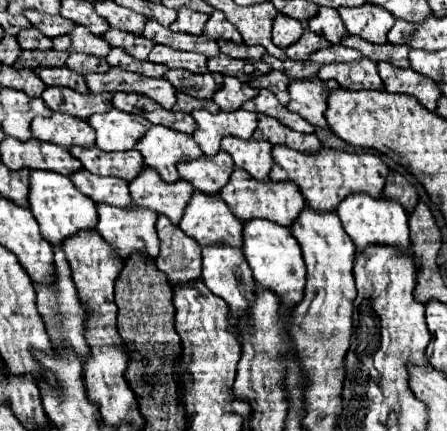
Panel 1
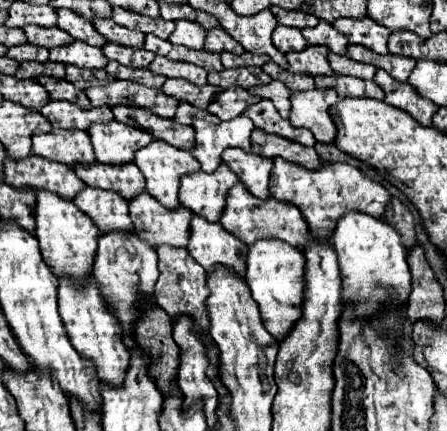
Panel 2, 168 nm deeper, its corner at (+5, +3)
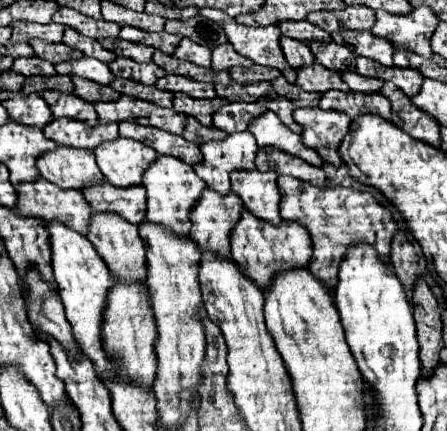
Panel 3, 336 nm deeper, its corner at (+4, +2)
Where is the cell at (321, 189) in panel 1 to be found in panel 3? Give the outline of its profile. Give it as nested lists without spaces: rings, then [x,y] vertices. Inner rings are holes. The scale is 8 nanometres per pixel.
[[[278,175],[278,187],[282,195],[280,203],[282,219],[298,223],[310,233],[314,247],[310,269],[312,273],[316,273],[316,277],[320,277],[320,281],[324,281],[324,287],[328,291],[336,287],[336,273],[340,261],[344,259],[344,253],[348,251],[348,245],[356,245],[356,241],[368,241],[368,245],[372,245],[380,253],[380,257],[388,259],[390,243],[396,233],[396,223],[392,221],[390,211],[378,205],[370,193],[346,187],[320,189],[288,175]]]

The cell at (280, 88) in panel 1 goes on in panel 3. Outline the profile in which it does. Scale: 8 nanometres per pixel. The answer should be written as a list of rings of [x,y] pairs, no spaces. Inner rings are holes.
[[[276,97],[276,99],[262,99],[262,105],[268,109],[268,111],[274,111],[280,121],[290,127],[294,133],[302,133],[300,125],[296,125],[296,121],[292,119],[292,111],[294,111],[294,105],[292,101],[288,101],[286,97]]]

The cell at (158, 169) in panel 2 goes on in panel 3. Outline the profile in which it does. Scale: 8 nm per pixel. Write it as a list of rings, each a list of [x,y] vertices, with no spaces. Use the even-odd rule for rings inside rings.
[[[160,155],[144,173],[144,187],[146,187],[146,203],[148,203],[146,221],[164,225],[170,233],[176,233],[176,237],[188,235],[192,227],[190,211],[198,203],[202,191],[206,189],[204,181],[194,173],[194,169],[176,157]]]

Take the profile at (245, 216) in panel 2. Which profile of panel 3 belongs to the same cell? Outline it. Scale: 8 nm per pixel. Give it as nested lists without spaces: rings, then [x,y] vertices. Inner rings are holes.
[[[248,211],[242,213],[242,219],[234,227],[230,239],[232,239],[232,261],[236,261],[236,265],[240,265],[240,269],[244,269],[244,273],[248,273],[248,277],[252,277],[252,281],[256,281],[256,285],[260,285],[262,291],[264,291],[264,285],[268,285],[268,281],[272,281],[272,277],[280,273],[280,269],[308,267],[312,259],[310,237],[302,225],[282,221],[276,227],[276,225],[264,223],[262,219],[254,217]]]

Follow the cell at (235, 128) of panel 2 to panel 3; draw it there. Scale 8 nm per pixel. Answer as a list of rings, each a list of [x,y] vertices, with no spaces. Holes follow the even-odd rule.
[[[250,131],[232,133],[224,141],[210,141],[200,147],[204,161],[194,167],[196,175],[220,195],[230,193],[232,169],[256,169],[256,139]]]

